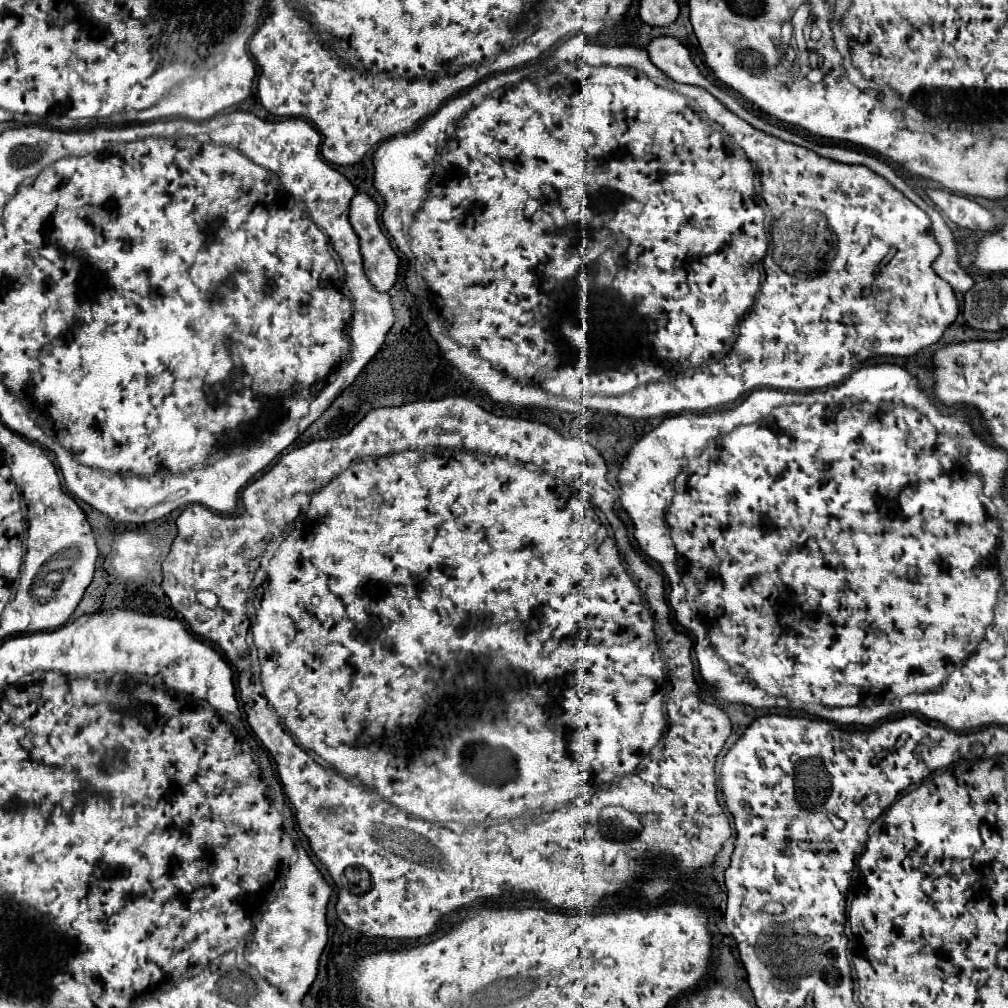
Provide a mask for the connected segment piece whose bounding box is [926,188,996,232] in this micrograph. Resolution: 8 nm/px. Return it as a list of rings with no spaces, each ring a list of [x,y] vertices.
[[[928,188],[926,194],[958,226],[970,230],[986,230],[986,232],[996,230],[992,214],[980,204],[976,204],[974,200],[968,200],[958,194],[950,194],[946,190],[934,190],[934,188]]]

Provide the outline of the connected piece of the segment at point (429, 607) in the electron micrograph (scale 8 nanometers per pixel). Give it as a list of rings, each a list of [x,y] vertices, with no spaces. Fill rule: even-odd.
[[[448,396],[448,398],[440,398],[440,400],[418,400],[418,402],[402,404],[402,406],[396,406],[396,408],[374,408],[374,410],[370,410],[348,434],[338,436],[338,438],[332,438],[332,440],[316,440],[316,442],[310,442],[310,444],[306,444],[306,446],[300,446],[300,448],[294,448],[294,450],[286,452],[286,454],[280,458],[278,464],[274,464],[262,478],[258,478],[256,482],[252,482],[252,484],[244,490],[244,512],[238,514],[238,516],[220,516],[220,514],[214,514],[214,512],[210,512],[208,508],[204,508],[204,506],[200,506],[200,504],[190,504],[190,506],[180,514],[180,518],[176,520],[176,524],[178,524],[178,536],[176,536],[174,542],[172,542],[170,554],[168,554],[166,560],[162,562],[162,572],[164,572],[164,584],[162,584],[162,588],[164,588],[164,592],[170,596],[174,610],[178,610],[178,612],[188,620],[190,628],[192,628],[196,634],[200,634],[202,638],[212,640],[214,644],[218,644],[218,646],[222,648],[222,652],[226,654],[228,662],[234,664],[234,666],[240,670],[240,678],[238,678],[238,680],[240,680],[242,698],[250,698],[250,696],[252,696],[252,688],[254,688],[254,676],[250,674],[252,660],[248,660],[248,664],[246,664],[246,658],[248,658],[248,652],[250,652],[250,650],[248,650],[248,644],[246,644],[246,634],[248,634],[248,628],[250,628],[250,612],[248,612],[248,606],[246,606],[248,596],[250,596],[250,584],[252,584],[252,580],[254,580],[254,572],[258,570],[258,562],[260,562],[260,558],[262,558],[262,554],[264,554],[262,548],[278,534],[278,528],[284,528],[288,522],[292,522],[292,520],[302,512],[302,508],[306,508],[306,504],[310,502],[310,506],[308,506],[308,510],[306,510],[308,522],[296,526],[296,528],[286,536],[286,540],[280,544],[278,552],[274,554],[274,558],[272,558],[270,564],[268,564],[268,578],[266,578],[266,582],[256,590],[256,602],[254,602],[254,606],[256,606],[256,620],[254,620],[254,624],[252,624],[252,632],[254,632],[254,644],[256,644],[256,648],[258,648],[260,680],[262,680],[262,686],[264,686],[264,696],[266,696],[268,700],[260,694],[260,712],[246,712],[246,714],[248,714],[248,724],[252,726],[254,734],[262,740],[262,744],[270,750],[272,758],[274,758],[276,764],[278,764],[278,774],[280,774],[280,780],[282,780],[282,784],[284,784],[284,792],[286,792],[288,800],[290,800],[292,806],[296,808],[296,820],[298,820],[300,830],[302,830],[304,836],[308,838],[310,848],[312,848],[312,852],[316,854],[316,858],[326,866],[328,874],[330,874],[332,880],[334,880],[334,886],[336,886],[336,892],[338,892],[336,914],[338,914],[338,918],[340,918],[348,928],[352,928],[352,930],[356,930],[356,932],[360,932],[360,934],[364,934],[364,936],[384,936],[384,938],[410,938],[410,940],[416,940],[416,938],[428,936],[428,934],[436,928],[436,922],[438,922],[444,914],[450,914],[450,912],[454,912],[454,910],[458,910],[458,908],[470,906],[470,904],[472,904],[474,900],[478,900],[478,898],[496,898],[496,896],[502,896],[506,890],[510,890],[510,892],[514,890],[514,894],[518,894],[518,892],[522,892],[522,890],[532,892],[532,894],[536,894],[536,896],[540,896],[540,898],[548,900],[550,904],[554,904],[554,906],[558,906],[558,908],[564,908],[564,910],[586,909],[594,906],[594,904],[598,904],[600,898],[604,898],[604,896],[608,896],[608,894],[616,894],[616,892],[620,892],[624,886],[634,884],[636,878],[646,878],[644,884],[638,886],[638,892],[640,892],[642,896],[654,900],[654,898],[660,898],[660,896],[670,888],[672,878],[670,878],[666,872],[662,872],[662,870],[658,870],[658,872],[646,872],[644,866],[650,862],[652,854],[668,852],[668,854],[672,854],[672,856],[676,858],[676,866],[678,866],[682,872],[692,872],[692,870],[696,870],[696,868],[702,868],[702,866],[710,864],[710,862],[714,860],[716,852],[722,848],[724,840],[732,834],[728,814],[726,814],[724,808],[720,806],[720,802],[718,802],[718,790],[716,790],[716,756],[718,756],[718,752],[722,750],[724,742],[726,742],[728,736],[730,736],[730,730],[732,730],[730,718],[728,718],[728,714],[722,712],[718,706],[704,702],[704,696],[702,696],[700,684],[696,682],[694,666],[692,666],[692,660],[690,660],[692,640],[690,640],[690,636],[688,636],[686,632],[678,632],[678,630],[670,624],[670,620],[668,620],[670,608],[668,608],[668,604],[664,602],[664,580],[662,580],[662,576],[660,576],[656,570],[652,570],[652,568],[646,564],[646,560],[630,546],[630,540],[626,538],[626,528],[624,528],[624,524],[620,522],[620,518],[618,518],[618,516],[614,514],[614,510],[612,510],[612,506],[614,506],[615,502],[619,499],[619,495],[619,488],[612,486],[612,484],[606,480],[606,464],[604,464],[600,452],[594,450],[590,444],[586,444],[586,442],[582,442],[582,440],[578,440],[578,438],[564,438],[564,436],[560,436],[554,428],[550,428],[550,426],[546,426],[546,424],[540,424],[540,422],[534,422],[534,420],[494,416],[494,414],[482,410],[474,400],[468,400],[468,398],[464,398],[464,396]],[[368,456],[378,458],[378,460],[358,462],[356,466],[352,466],[352,468],[348,468],[346,472],[342,472],[342,468],[348,466],[350,462],[360,460],[360,458],[368,458]],[[596,510],[601,510],[608,516],[608,522],[610,522],[610,528],[612,528],[612,532],[614,532],[614,538],[618,540],[618,548],[616,548],[614,538],[608,536],[606,528],[600,524],[600,520],[598,520],[598,516],[596,516]],[[200,590],[212,590],[212,592],[218,596],[216,608],[212,608],[212,610],[210,610],[210,608],[204,608],[204,606],[196,600],[194,594],[200,592]],[[654,620],[658,620],[658,638],[662,640],[662,644],[656,644]],[[658,646],[662,648],[662,656],[664,656],[664,660],[666,660],[666,668],[668,668],[668,672],[670,672],[670,684],[672,684],[672,692],[670,692],[670,696],[668,696],[668,700],[666,700],[666,716],[668,716],[668,726],[670,726],[670,732],[666,732],[666,736],[662,736],[662,734],[664,734],[664,728],[666,728],[666,718],[664,718],[664,712],[662,712],[662,704],[664,704],[664,696],[666,696],[666,690],[668,690],[668,684],[666,684],[668,676],[666,676],[664,660],[662,660],[662,656],[660,656]],[[268,702],[270,702],[270,704],[276,708],[276,712],[284,718],[286,728],[292,732],[292,736],[298,740],[298,744],[302,744],[304,748],[314,750],[320,758],[324,758],[326,762],[330,762],[340,774],[344,774],[344,776],[348,776],[348,778],[356,778],[356,780],[360,780],[364,786],[362,786],[362,784],[352,784],[352,782],[348,782],[346,778],[338,776],[334,770],[324,768],[324,766],[320,766],[318,762],[314,762],[314,758],[312,758],[304,748],[300,748],[300,746],[294,742],[294,738],[280,726],[280,716],[278,716],[278,714],[272,714],[274,708],[270,708]],[[642,756],[646,756],[646,760],[644,760],[646,772],[638,772],[638,774],[634,774],[634,776],[626,776],[626,774],[632,774],[632,772],[636,770],[636,766],[640,764]],[[596,778],[622,778],[622,782],[614,784],[614,788],[602,788],[602,792],[598,792],[598,796],[580,796],[580,794],[584,794],[584,792],[590,792],[590,794],[594,792],[594,788],[596,788],[596,786],[594,786]],[[356,866],[366,868],[366,870],[370,872],[370,890],[368,890],[366,894],[360,894],[360,896],[356,896],[356,894],[350,892],[348,880],[346,880],[346,876],[344,876],[344,870],[346,870],[346,868],[356,868]]]

